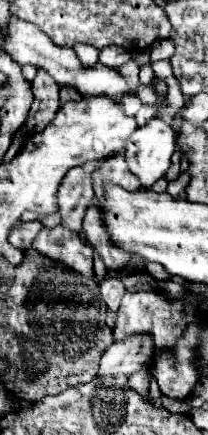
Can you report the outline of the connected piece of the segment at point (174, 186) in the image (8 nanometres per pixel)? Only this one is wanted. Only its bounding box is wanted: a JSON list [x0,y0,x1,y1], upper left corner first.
[166,172,190,196]

